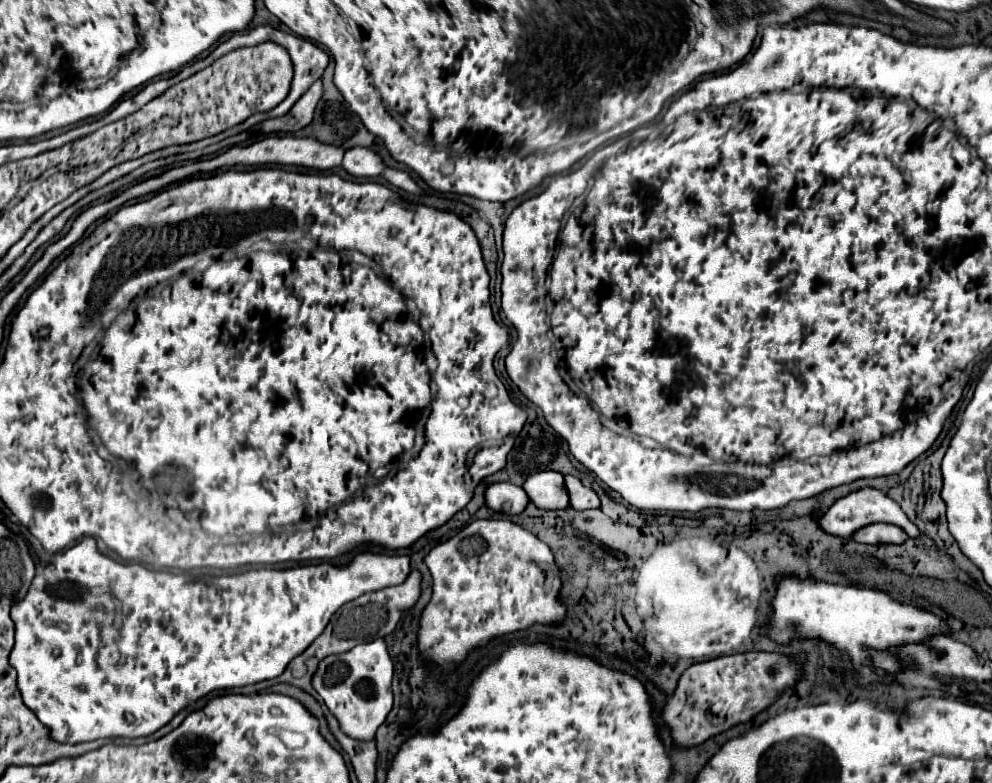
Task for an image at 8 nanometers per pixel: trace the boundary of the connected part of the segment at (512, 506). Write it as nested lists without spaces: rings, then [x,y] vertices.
[[[498,482],[488,486],[484,498],[488,508],[496,512],[504,512],[504,514],[520,514],[530,502],[524,488],[514,486],[510,482]]]

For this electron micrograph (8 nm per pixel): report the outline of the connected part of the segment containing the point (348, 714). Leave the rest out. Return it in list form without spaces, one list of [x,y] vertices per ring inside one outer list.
[[[382,638],[360,644],[344,654],[334,654],[334,656],[326,656],[318,662],[318,670],[312,676],[312,686],[314,690],[322,696],[322,700],[326,702],[328,710],[336,716],[340,730],[354,738],[354,740],[374,740],[374,734],[378,730],[378,726],[386,720],[388,712],[392,710],[392,658],[386,650],[386,642]]]

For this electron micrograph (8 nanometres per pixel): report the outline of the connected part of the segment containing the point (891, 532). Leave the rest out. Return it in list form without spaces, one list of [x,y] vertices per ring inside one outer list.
[[[876,522],[876,524],[868,524],[858,528],[852,538],[856,542],[864,542],[864,544],[902,544],[908,536],[902,528],[894,526],[894,524],[884,524],[884,522]]]

